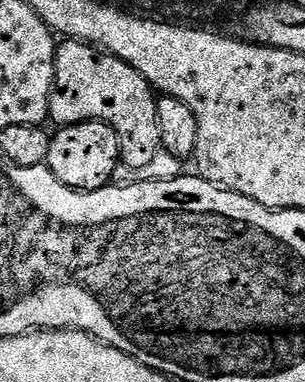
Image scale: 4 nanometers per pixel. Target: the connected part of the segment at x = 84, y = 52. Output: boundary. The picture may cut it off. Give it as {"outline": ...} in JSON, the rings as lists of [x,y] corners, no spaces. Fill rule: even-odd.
{"outline":[[[65,40],[57,47],[57,59],[55,60],[55,84],[51,92],[51,100],[49,101],[49,118],[57,121],[58,127],[74,126],[80,122],[105,122],[117,134],[117,139],[121,145],[121,162],[131,168],[143,168],[147,164],[151,164],[151,160],[155,160],[157,154],[162,153],[161,137],[159,136],[159,112],[157,111],[158,95],[155,93],[149,81],[139,72],[135,72],[135,68],[131,68],[131,64],[127,64],[123,60],[119,60],[114,54],[109,53],[104,48],[98,48],[89,45],[88,42],[78,42],[76,40]]]}

